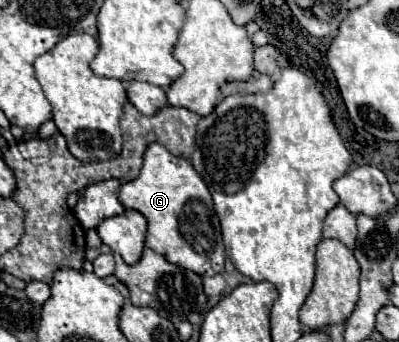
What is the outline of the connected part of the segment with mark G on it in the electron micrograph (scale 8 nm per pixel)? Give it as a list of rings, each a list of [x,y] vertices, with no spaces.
[[[151,143],[143,155],[139,177],[121,185],[119,201],[123,207],[135,209],[147,219],[145,245],[163,255],[169,263],[199,275],[217,275],[223,271],[225,247],[219,219],[213,211],[213,199],[187,159],[171,155],[159,143]]]

